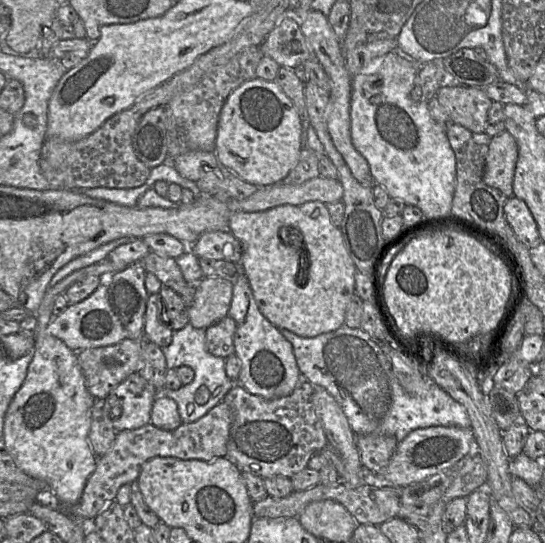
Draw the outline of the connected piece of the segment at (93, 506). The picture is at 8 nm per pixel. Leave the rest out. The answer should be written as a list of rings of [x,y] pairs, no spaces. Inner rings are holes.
[[[221,401],[204,416],[191,423],[181,423],[174,430],[163,430],[151,423],[137,429],[122,430],[116,433],[111,448],[97,457],[97,464],[89,476],[79,501],[73,506],[63,506],[64,511],[77,521],[90,526],[90,522],[109,503],[115,501],[119,488],[124,484],[136,481],[142,465],[154,457],[175,457],[182,460],[198,459],[212,461],[218,457],[226,457],[229,429],[232,414],[228,405]]]

